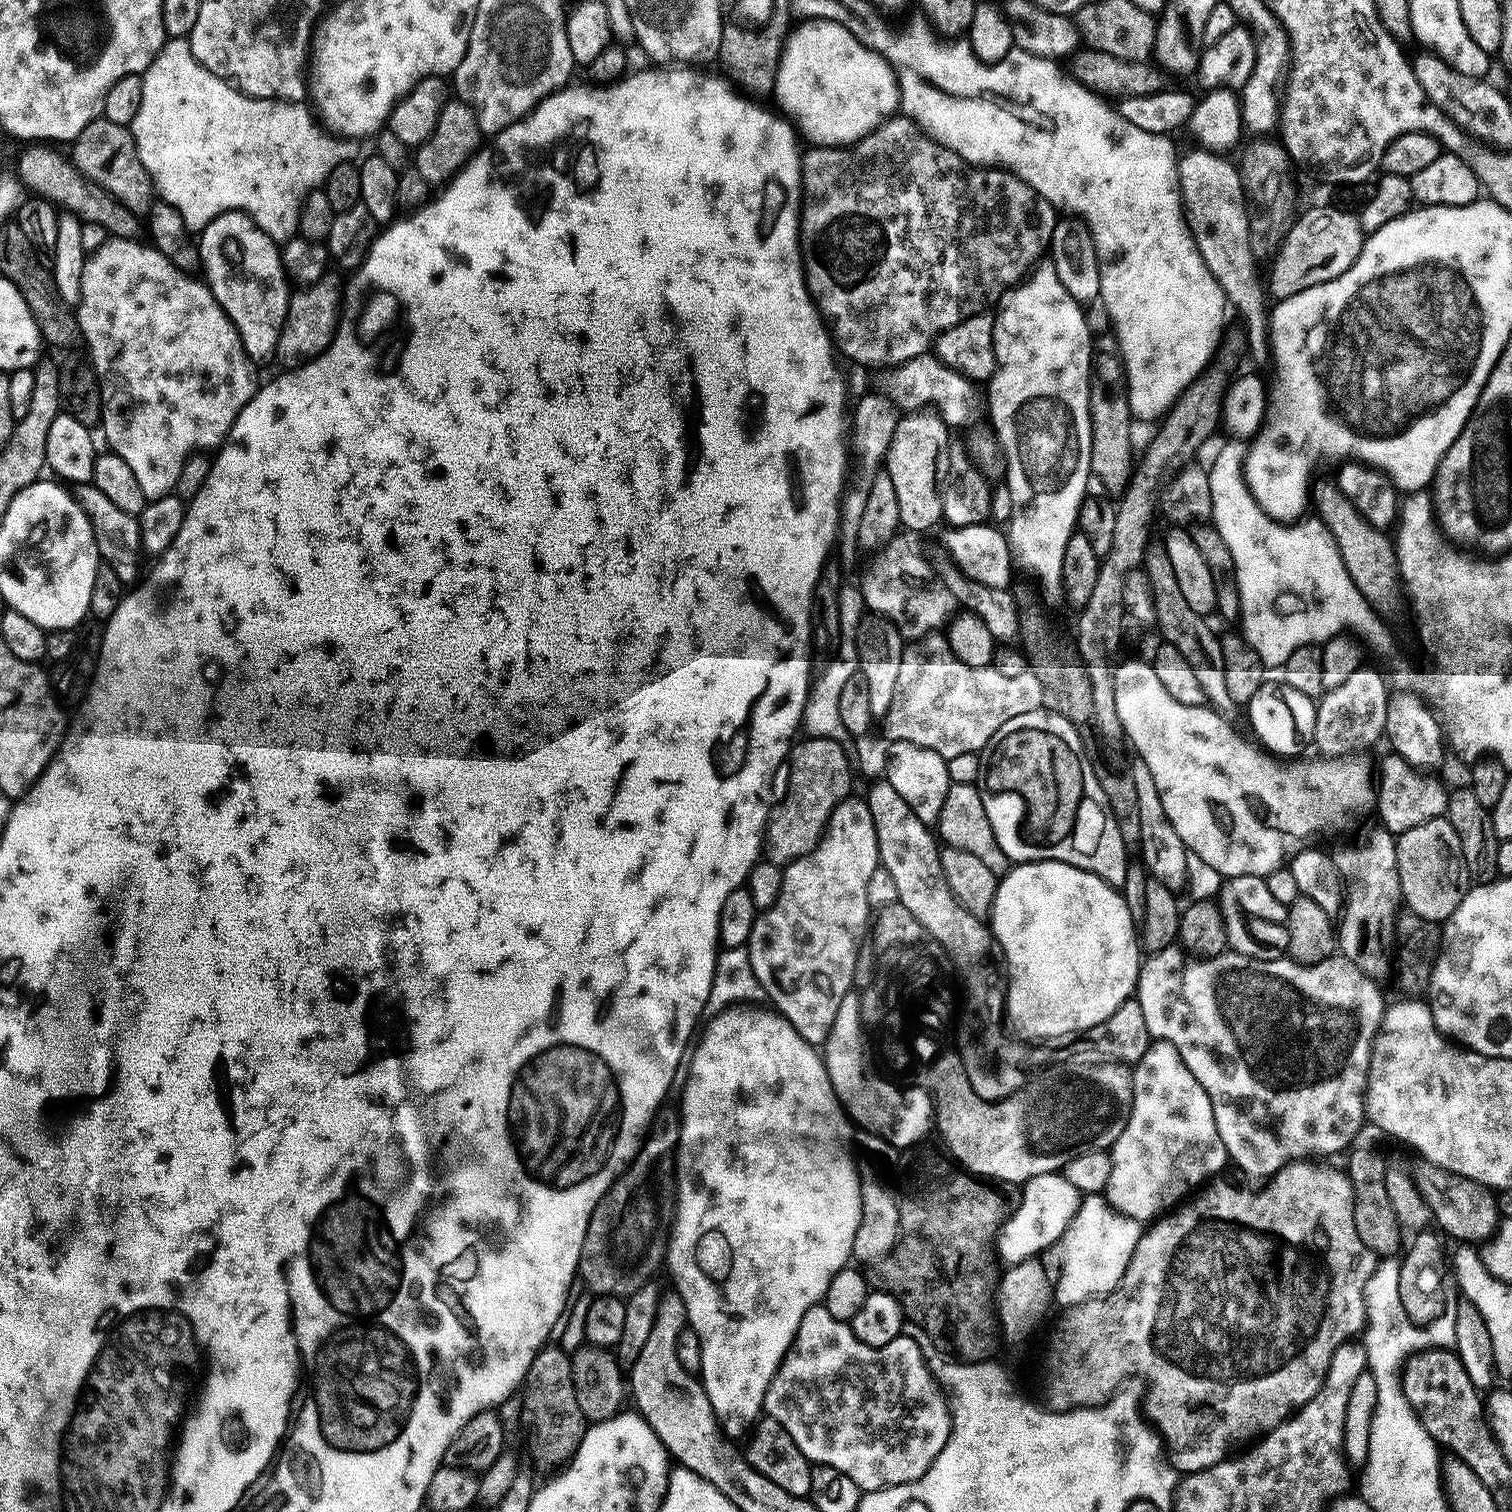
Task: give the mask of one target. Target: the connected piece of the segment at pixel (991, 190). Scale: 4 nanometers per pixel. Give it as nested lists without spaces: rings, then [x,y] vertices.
[[[908,134],[886,141],[881,148],[856,147],[860,146],[812,146],[809,147],[809,152],[805,151],[800,158],[800,262],[804,265],[804,281],[808,283],[808,293],[824,317],[837,345],[843,346],[846,341],[856,336],[878,336],[884,338],[884,342],[912,342],[910,350],[916,350],[916,342],[918,350],[922,350],[922,342],[931,349],[936,337],[945,328],[971,316],[987,313],[991,304],[999,305],[1006,293],[1041,263],[1040,255],[1049,251],[1058,219],[1057,209],[1013,172],[999,166],[971,164],[954,154],[954,150],[931,148]]]

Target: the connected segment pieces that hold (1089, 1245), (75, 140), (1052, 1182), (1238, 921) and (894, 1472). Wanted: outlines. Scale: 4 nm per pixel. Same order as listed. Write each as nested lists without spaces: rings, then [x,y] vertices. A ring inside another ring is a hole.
[[[1115,1210],[1107,1211],[1086,1217],[1080,1228],[1080,1244],[1072,1244],[1064,1252],[1064,1265],[1060,1268],[1060,1282],[1056,1286],[1056,1300],[1060,1306],[1103,1298],[1118,1287],[1126,1274],[1126,1266],[1142,1235],[1142,1224]]]
[[[104,110],[93,112],[84,119],[82,126],[78,126],[78,130],[67,137],[66,144],[72,155],[71,163],[87,183],[97,184],[130,211],[147,213],[154,199],[154,185],[146,166],[142,166],[137,136],[131,124],[114,122],[114,118],[110,118]]]
[[[1052,1174],[1047,1178],[1040,1179],[1037,1184],[1032,1184],[1032,1188],[1022,1188],[1020,1205],[1000,1228],[998,1249],[1000,1248],[1001,1258],[1005,1260],[1004,1264],[1011,1266],[1021,1263],[1023,1260],[1037,1257],[1040,1254],[1038,1252],[1043,1248],[1050,1247],[1076,1216],[1074,1196],[1077,1195],[1077,1192],[1077,1188],[1067,1180],[1064,1174]],[[1052,1198],[1056,1205],[1061,1205],[1061,1201],[1064,1202],[1064,1208],[1060,1208],[1060,1212],[1064,1212],[1064,1216],[1060,1216],[1060,1220],[1056,1220],[1056,1216],[1052,1216],[1052,1212],[1048,1212],[1048,1216],[1044,1216],[1044,1220],[1040,1220],[1040,1208],[1036,1208],[1036,1204]],[[1052,1220],[1056,1220],[1056,1224],[1052,1224]]]
[[[1233,876],[1223,881],[1218,897],[1220,914],[1224,919],[1224,929],[1233,952],[1240,952],[1252,960],[1278,960],[1288,950],[1288,910],[1282,902],[1277,902],[1270,894],[1267,879],[1259,876]]]
[[[822,1306],[811,1308],[802,1318],[796,1336],[792,1339],[792,1345],[788,1347],[788,1353],[782,1358],[782,1362],[766,1390],[763,1411],[767,1415],[773,1416],[778,1422],[782,1422],[782,1426],[786,1426],[786,1434],[790,1434],[790,1438],[794,1438],[794,1442],[798,1442],[798,1450],[802,1450],[802,1454],[806,1454],[806,1458],[813,1465],[825,1464],[834,1466],[834,1470],[842,1470],[842,1474],[846,1474],[846,1478],[853,1480],[864,1492],[873,1492],[879,1488],[894,1488],[898,1484],[913,1484],[915,1480],[919,1480],[925,1470],[934,1462],[936,1455],[946,1446],[948,1436],[952,1432],[952,1414],[945,1393],[934,1379],[929,1361],[922,1358],[918,1346],[909,1336],[902,1334],[886,1346],[871,1348],[858,1342],[858,1338],[852,1333],[851,1323],[838,1318],[830,1318],[830,1314]]]

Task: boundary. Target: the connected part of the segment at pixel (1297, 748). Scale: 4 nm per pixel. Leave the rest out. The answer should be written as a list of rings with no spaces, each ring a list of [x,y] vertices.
[[[1265,682],[1250,698],[1246,705],[1248,720],[1252,723],[1252,728],[1256,731],[1255,739],[1267,751],[1280,758],[1296,758],[1309,743],[1313,743],[1316,734],[1316,709],[1317,701],[1311,696],[1302,694],[1302,690],[1294,690],[1294,686],[1283,682]]]

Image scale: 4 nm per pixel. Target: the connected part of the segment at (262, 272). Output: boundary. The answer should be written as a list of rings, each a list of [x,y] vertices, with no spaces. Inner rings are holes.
[[[223,212],[206,225],[204,231],[199,233],[198,247],[200,249],[200,262],[202,276],[214,298],[224,307],[226,314],[234,322],[238,334],[242,338],[244,348],[248,352],[249,360],[259,362],[268,360],[278,352],[280,333],[288,319],[288,302],[290,299],[290,281],[284,270],[282,248],[277,241],[272,240],[263,230],[242,212]]]

